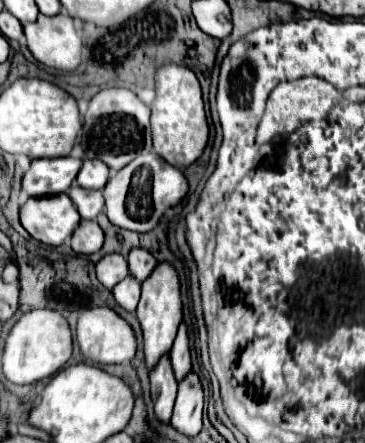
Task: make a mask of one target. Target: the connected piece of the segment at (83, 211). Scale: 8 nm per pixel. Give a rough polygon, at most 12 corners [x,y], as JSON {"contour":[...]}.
{"contour":[[73,184],[67,194],[83,220],[103,212],[101,190]]}

